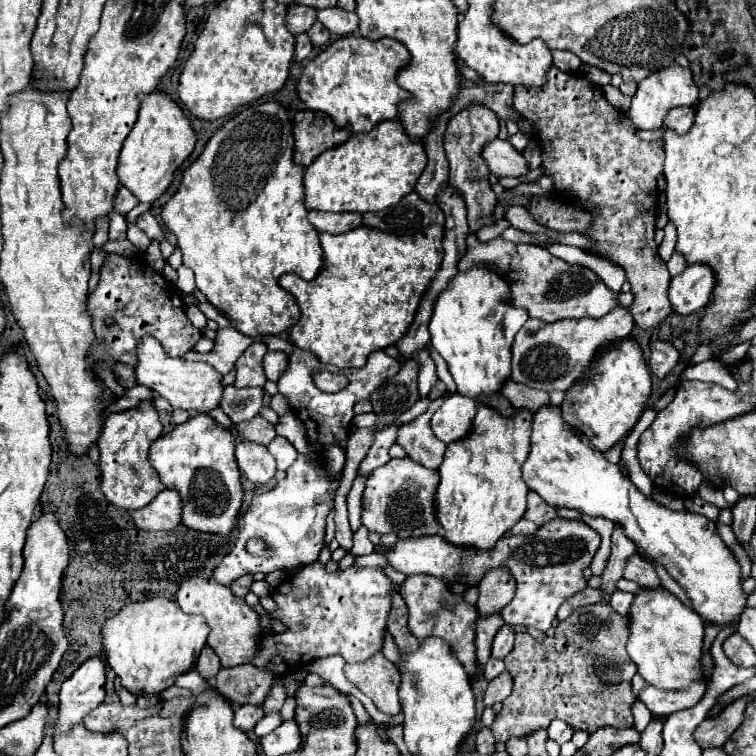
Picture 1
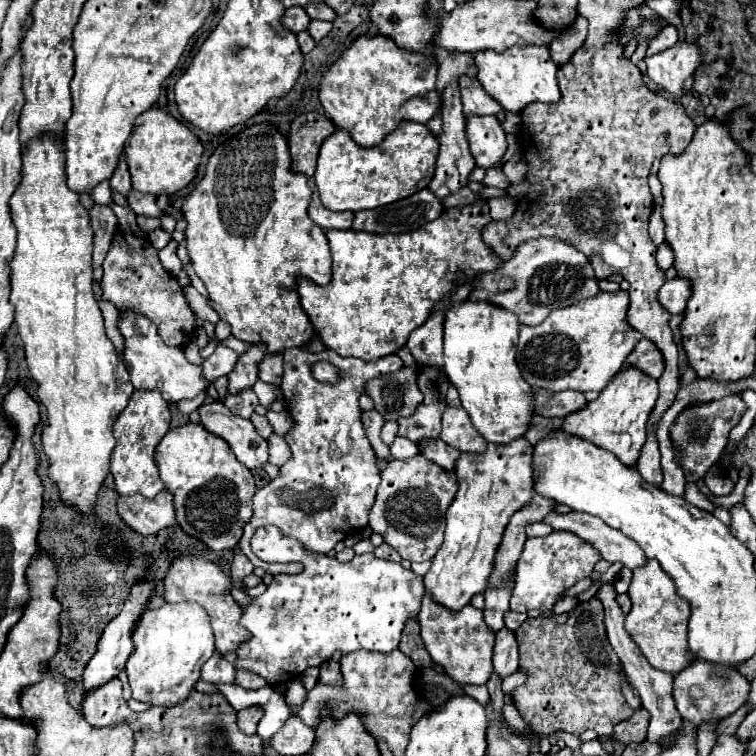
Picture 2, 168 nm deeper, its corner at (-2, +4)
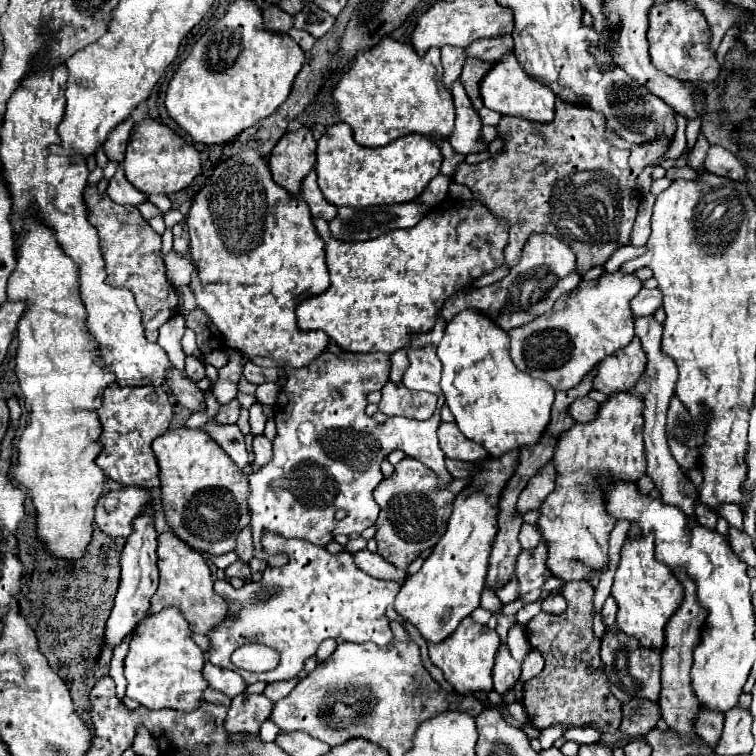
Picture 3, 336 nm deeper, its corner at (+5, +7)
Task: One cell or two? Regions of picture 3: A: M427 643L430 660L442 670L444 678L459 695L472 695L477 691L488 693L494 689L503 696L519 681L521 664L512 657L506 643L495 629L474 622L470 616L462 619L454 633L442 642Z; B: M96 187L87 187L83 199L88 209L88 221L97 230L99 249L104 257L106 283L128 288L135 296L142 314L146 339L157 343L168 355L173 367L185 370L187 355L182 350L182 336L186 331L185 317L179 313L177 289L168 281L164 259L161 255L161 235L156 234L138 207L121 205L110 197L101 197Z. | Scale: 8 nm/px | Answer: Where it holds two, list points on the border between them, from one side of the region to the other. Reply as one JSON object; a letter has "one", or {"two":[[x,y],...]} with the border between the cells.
{"A":{"two":[[501,641],[495,651],[491,667],[493,688]]},"B":{"two":[[178,313],[170,317],[159,328],[157,342]]}}

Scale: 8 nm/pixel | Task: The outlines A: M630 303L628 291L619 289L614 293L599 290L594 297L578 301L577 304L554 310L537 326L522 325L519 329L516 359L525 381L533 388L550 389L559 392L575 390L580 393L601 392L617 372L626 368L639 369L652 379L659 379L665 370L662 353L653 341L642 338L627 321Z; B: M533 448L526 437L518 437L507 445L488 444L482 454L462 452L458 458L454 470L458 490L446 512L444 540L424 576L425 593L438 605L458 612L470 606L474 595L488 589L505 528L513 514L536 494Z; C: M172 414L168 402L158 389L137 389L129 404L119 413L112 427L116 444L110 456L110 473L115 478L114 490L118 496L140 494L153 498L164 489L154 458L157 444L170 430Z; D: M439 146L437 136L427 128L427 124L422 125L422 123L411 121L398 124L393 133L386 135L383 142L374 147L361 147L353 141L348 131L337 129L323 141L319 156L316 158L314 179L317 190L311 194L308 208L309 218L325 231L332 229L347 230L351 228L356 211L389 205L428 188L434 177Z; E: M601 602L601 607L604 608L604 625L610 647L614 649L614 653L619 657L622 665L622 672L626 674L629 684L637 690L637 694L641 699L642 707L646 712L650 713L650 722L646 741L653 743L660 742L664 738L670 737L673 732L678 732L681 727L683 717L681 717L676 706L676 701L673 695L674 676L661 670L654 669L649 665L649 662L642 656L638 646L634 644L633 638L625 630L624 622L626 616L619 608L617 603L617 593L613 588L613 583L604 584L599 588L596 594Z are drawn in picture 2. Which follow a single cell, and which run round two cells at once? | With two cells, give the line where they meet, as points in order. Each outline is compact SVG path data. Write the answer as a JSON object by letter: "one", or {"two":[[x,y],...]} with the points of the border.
{"A":{"two":[[642,338],[634,345],[624,359],[621,365],[622,369]]},"B":"one","C":"one","D":{"two":[[317,189],[321,203],[326,208],[338,211],[349,210],[353,214]]},"E":"one"}

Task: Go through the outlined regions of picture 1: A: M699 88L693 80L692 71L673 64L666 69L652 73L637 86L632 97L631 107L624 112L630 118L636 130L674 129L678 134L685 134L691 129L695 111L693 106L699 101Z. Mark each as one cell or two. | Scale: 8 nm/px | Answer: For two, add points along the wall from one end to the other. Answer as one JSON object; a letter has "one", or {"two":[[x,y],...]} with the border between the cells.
{"A":{"two":[[692,107],[676,106],[664,117],[662,127]]}}

